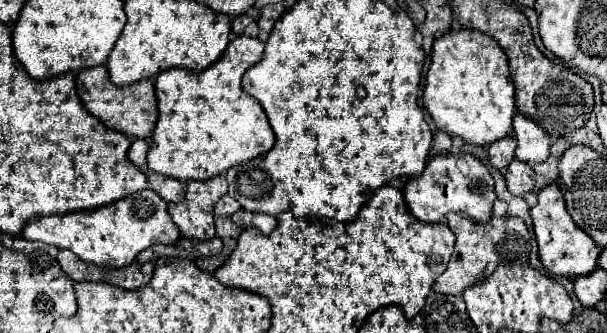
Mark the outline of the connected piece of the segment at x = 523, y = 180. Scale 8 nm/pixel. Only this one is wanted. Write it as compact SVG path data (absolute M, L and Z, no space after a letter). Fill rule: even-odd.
M514 159L508 169L506 169L506 185L508 185L508 191L512 195L522 195L522 193L528 193L532 191L534 187L534 171L530 165L526 163L520 163L518 159Z

